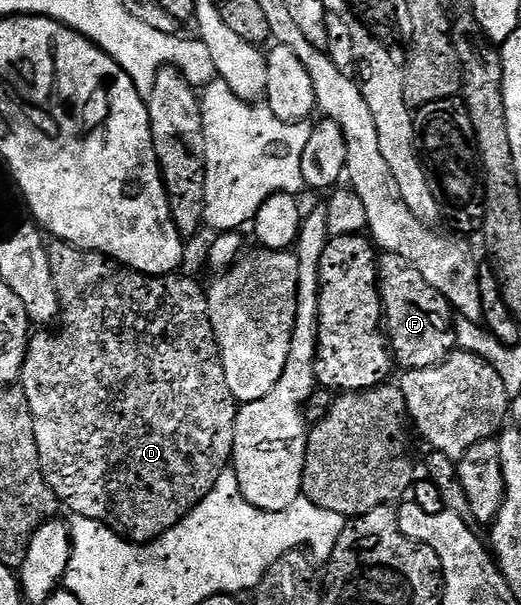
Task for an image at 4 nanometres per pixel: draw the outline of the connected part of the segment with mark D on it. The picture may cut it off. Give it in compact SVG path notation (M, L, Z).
M56 241L49 248L48 262L60 300L59 320L64 321L65 329L57 337L48 333L52 331L33 332L22 374L22 388L34 419L34 435L44 478L56 492L57 498L73 509L71 512L75 516L103 521L119 537L127 537L129 541L155 541L167 529L177 525L203 497L210 495L214 483L218 483L218 475L222 475L222 471L229 468L232 459L238 402L226 381L219 344L216 342L214 327L211 326L210 313L207 310L205 286L200 286L192 277L180 277L179 272L168 273L164 277L148 277L145 273L135 273L132 269L117 265L105 253L89 253L88 250L68 245L65 241Z

